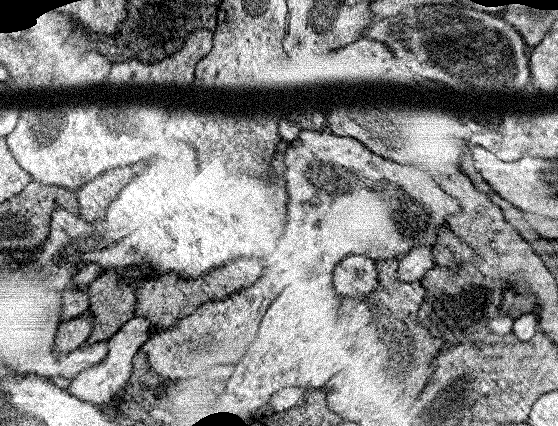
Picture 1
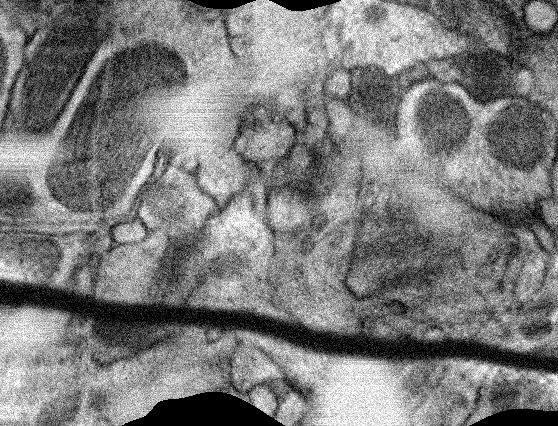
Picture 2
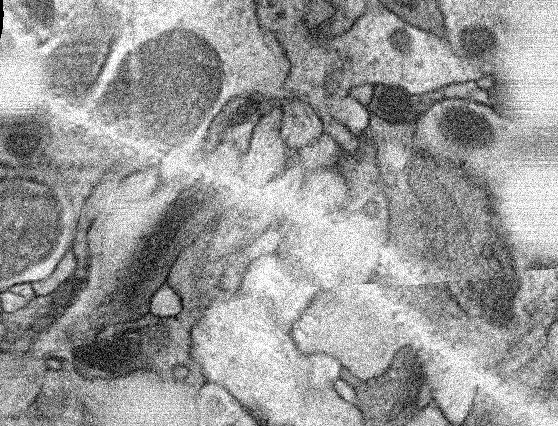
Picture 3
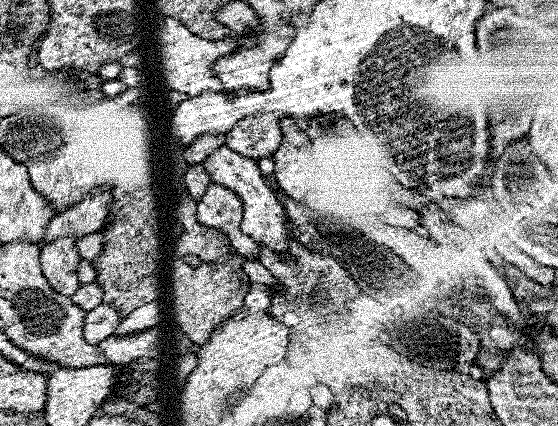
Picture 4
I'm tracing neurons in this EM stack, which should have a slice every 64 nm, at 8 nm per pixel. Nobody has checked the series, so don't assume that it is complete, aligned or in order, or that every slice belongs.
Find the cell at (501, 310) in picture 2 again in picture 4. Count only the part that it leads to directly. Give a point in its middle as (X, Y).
(87, 297)

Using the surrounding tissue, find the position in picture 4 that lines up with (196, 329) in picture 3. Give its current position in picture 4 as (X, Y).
(285, 325)

